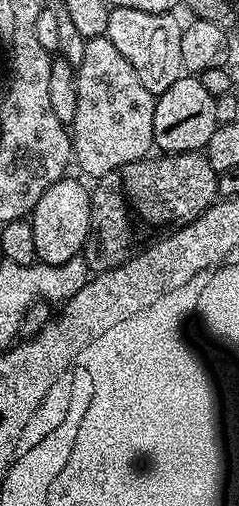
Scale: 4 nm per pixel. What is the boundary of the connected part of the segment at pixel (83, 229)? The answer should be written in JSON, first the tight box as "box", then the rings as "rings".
{"box":[31,176,91,266],"rings":[[[66,176],[51,184],[51,188],[39,196],[39,204],[35,204],[31,215],[38,263],[46,266],[67,264],[84,251],[91,220],[90,193],[88,185],[84,186],[72,176]]]}

